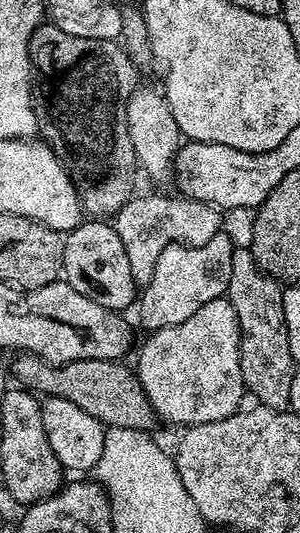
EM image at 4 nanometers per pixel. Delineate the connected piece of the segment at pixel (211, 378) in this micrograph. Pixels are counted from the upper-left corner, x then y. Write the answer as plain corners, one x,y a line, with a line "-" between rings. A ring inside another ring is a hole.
228,296
211,299
204,307
199,307
195,315
175,323
171,327
150,332
141,354
137,357
135,372
151,407
162,422
188,427
212,421
227,419
242,408
241,400
247,397
243,371
241,370
241,332
235,307
231,307

